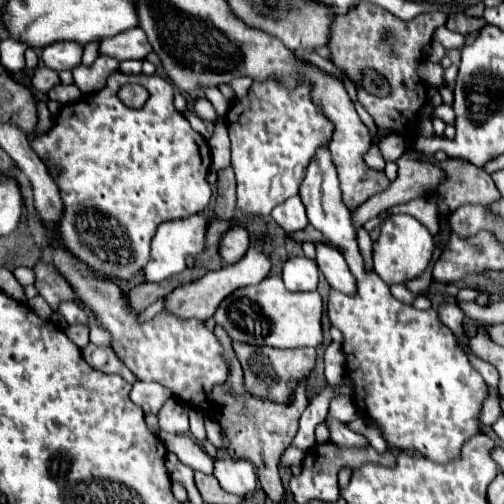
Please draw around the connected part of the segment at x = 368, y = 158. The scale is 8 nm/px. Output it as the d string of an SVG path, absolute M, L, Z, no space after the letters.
M373 145L371 149L369 149L369 153L365 155L365 163L371 167L371 169L377 169L377 171L383 171L383 167L385 167L385 159L383 159L383 155L381 155L381 151L377 145Z

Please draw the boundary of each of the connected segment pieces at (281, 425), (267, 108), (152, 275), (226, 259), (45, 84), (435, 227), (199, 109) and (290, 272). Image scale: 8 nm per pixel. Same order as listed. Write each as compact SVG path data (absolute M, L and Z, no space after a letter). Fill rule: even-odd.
M221 325L215 327L215 335L221 341L221 345L225 349L225 361L231 367L227 383L221 385L219 389L215 389L215 393L213 393L213 399L217 401L217 405L221 405L219 407L219 411L221 411L219 425L223 429L223 435L227 437L227 443L229 443L227 451L235 459L251 461L257 469L259 483L261 483L263 491L267 493L267 497L271 501L281 503L281 501L285 501L285 489L283 489L281 479L279 479L279 457L289 447L289 443L293 441L293 437L299 429L299 417L305 411L305 407L309 405L307 385L305 385L305 381L299 381L295 387L295 393L291 395L291 399L287 403L273 403L269 399L251 395L247 391L247 387L243 385L243 371L241 371L241 365L233 353L233 349L231 349L229 335L221 329Z
M269 77L265 81L253 81L249 93L233 101L231 109L225 115L225 123L231 137L231 167L235 171L237 183L237 209L245 217L267 217L275 205L297 195L299 185L303 181L303 173L315 151L323 145L329 145L333 135L333 123L311 99L311 83L301 81L297 87L289 89L281 85L275 77Z
M191 215L179 221L169 221L163 227L157 229L157 235L153 237L151 243L151 259L143 269L143 277L147 283L159 283L171 275L177 275L185 269L185 257L187 255L197 255L199 249L203 249L205 241L205 231L207 231L207 221L201 215Z
M235 225L233 229L227 229L221 235L221 243L219 243L219 255L221 255L223 265L239 261L239 257L245 255L249 243L251 243L249 233L243 227Z
M43 65L35 69L35 75L33 75L33 79L31 79L33 89L37 89L37 91L41 91L41 93L47 93L49 89L53 89L53 87L59 85L59 83L61 83L59 73L57 73L57 71L51 71L49 67L43 67Z
M415 199L415 201L409 201L405 205L397 205L397 207L391 207L389 209L391 213L407 213L411 217L415 217L417 221L421 221L431 235L437 235L439 233L439 217L437 217L437 205L429 199Z
M195 97L193 109L195 109L195 113L197 113L201 119L205 119L205 121L215 121L215 119L217 119L217 113L215 113L213 105L211 105L205 97Z
M293 257L283 267L283 281L291 291L315 291L319 283L319 267L313 259Z

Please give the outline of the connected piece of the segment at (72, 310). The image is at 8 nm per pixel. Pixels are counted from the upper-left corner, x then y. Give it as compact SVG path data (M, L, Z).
M61 303L59 305L59 313L63 313L63 317L67 319L67 323L79 323L79 325L85 325L89 327L89 321L87 321L87 315L81 307L73 305L73 303Z

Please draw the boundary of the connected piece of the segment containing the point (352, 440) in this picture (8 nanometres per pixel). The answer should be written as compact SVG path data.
M327 417L329 419L329 433L331 433L331 441L335 445L343 445L343 447L367 447L367 439L353 433L343 421L337 421L333 417Z

